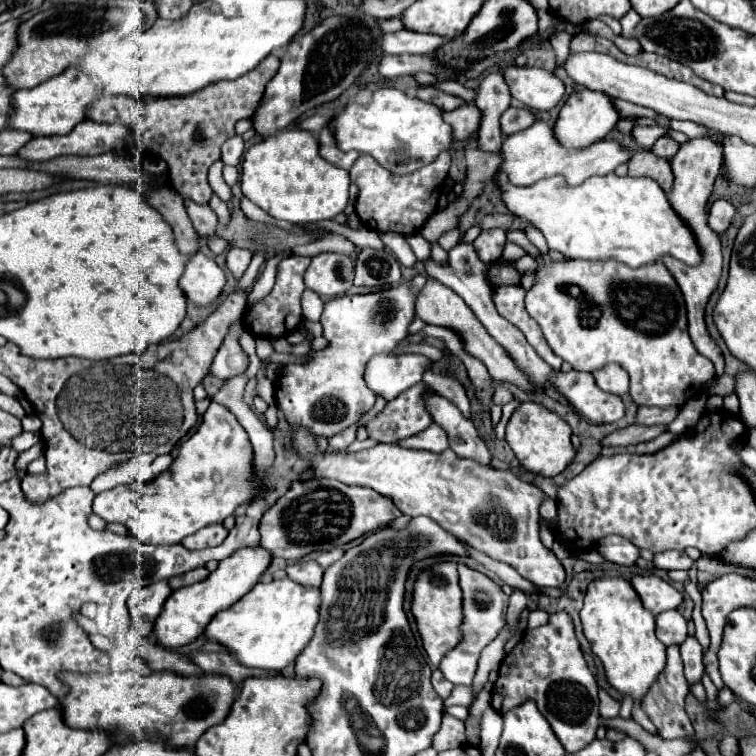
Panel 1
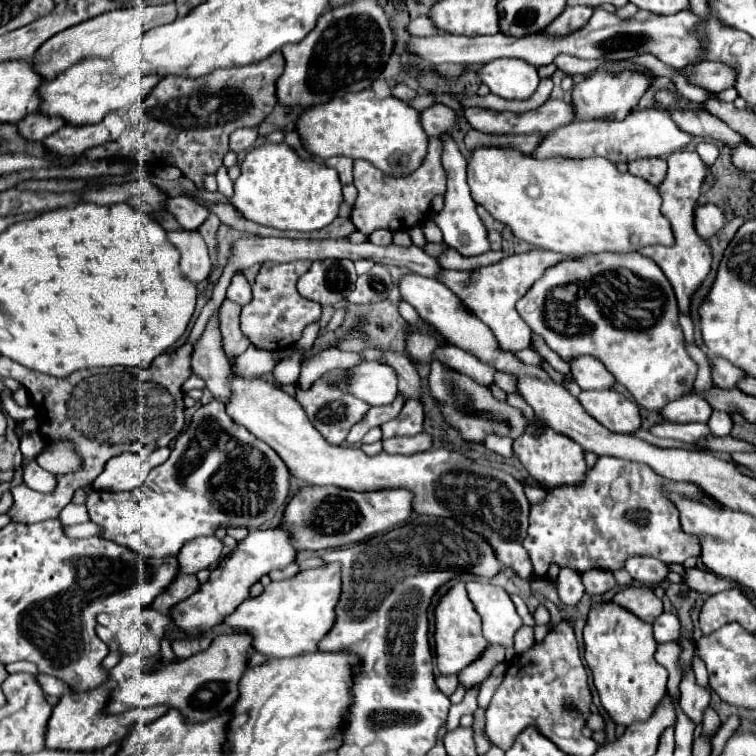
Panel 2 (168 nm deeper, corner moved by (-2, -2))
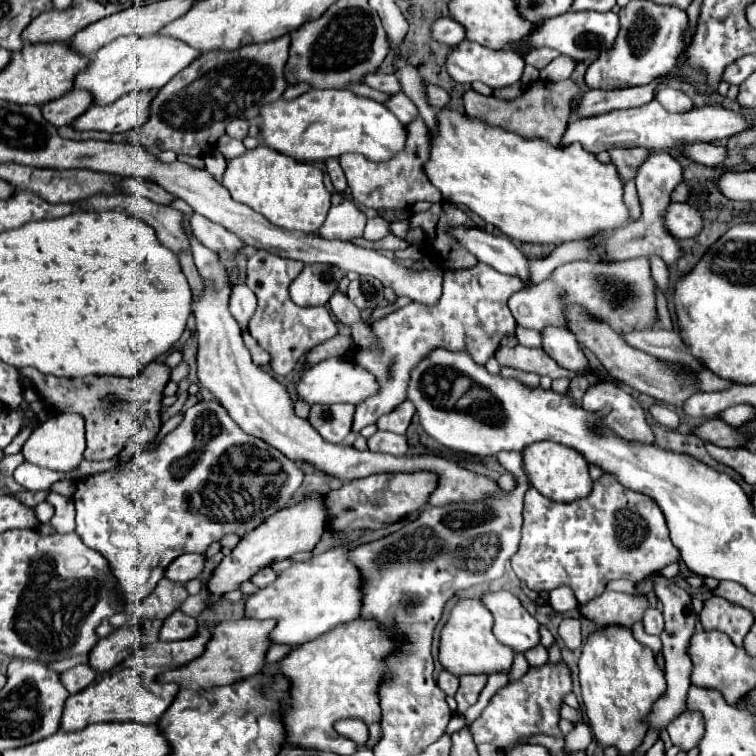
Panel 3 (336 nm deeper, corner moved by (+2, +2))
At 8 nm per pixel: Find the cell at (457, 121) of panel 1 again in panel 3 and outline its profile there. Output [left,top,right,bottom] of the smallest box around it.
[387,93,419,125]

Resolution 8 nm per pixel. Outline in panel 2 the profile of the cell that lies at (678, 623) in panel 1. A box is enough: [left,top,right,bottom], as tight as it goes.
[653,613,679,643]

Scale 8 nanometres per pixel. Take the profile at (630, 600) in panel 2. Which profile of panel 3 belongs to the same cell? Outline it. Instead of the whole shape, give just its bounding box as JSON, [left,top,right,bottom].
[579,591,649,625]

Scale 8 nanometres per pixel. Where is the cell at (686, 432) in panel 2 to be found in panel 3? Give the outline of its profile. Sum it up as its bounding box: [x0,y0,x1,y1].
[693,419,747,447]

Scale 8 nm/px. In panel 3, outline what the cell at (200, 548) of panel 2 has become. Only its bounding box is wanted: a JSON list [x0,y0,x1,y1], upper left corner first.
[165,553,207,583]

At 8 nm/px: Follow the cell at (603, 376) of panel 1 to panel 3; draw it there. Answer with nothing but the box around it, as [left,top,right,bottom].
[543,329,589,375]

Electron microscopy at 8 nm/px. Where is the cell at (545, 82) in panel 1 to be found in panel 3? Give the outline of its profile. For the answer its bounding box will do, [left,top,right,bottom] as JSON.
[447,41,525,89]

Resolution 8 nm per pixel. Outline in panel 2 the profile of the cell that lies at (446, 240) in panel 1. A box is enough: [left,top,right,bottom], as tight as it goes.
[421,221,443,243]

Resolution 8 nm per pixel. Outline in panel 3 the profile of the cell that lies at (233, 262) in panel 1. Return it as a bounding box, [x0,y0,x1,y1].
[229,285,257,327]

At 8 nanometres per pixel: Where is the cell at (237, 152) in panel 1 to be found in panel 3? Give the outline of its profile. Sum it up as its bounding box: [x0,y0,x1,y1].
[227,119,249,141]

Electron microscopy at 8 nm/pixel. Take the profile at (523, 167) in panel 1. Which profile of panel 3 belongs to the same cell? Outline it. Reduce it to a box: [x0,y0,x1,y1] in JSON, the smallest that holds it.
[561,99,747,153]

